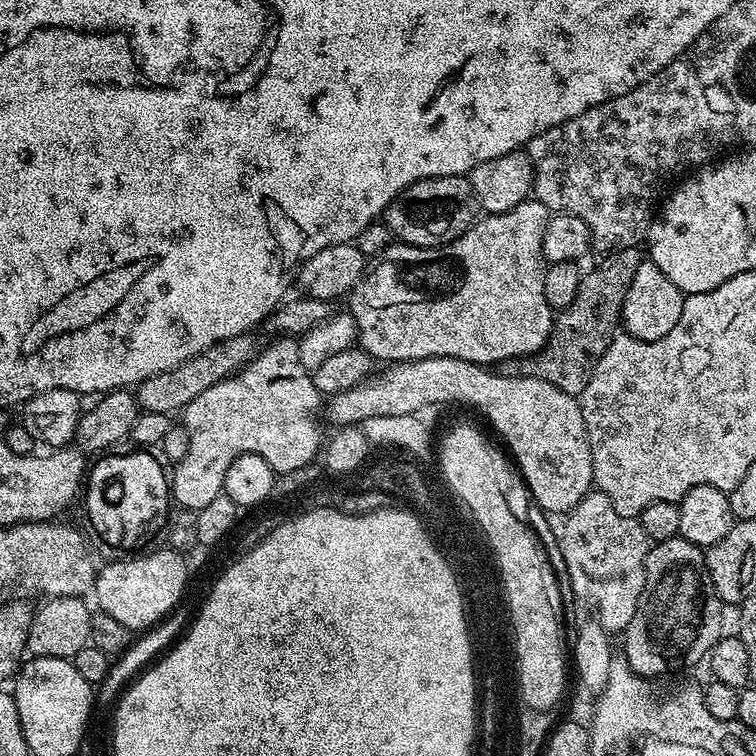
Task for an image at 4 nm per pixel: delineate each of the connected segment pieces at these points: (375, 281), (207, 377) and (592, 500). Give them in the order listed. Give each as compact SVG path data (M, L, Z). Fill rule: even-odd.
M529 198L509 212L481 215L461 236L437 248L390 243L346 300L347 311L356 324L359 347L376 362L458 358L496 366L492 364L535 356L548 340L554 319L554 310L542 294L546 267L542 234L546 234L549 215L550 210L540 200Z
M244 332L241 336L224 340L220 344L202 350L202 354L182 362L182 366L174 366L174 370L154 374L135 385L136 402L145 412L166 414L169 417L175 412L176 414L183 413L184 407L194 402L194 398L198 398L202 390L210 390L210 386L230 378L235 372L241 372L249 362L256 358L256 353L261 351L261 348L262 340L259 340L252 332Z
M593 490L563 520L564 529L559 529L558 539L574 596L577 601L584 603L585 600L596 611L594 618L605 632L623 633L640 605L646 554L650 547L639 519L618 514L606 494Z

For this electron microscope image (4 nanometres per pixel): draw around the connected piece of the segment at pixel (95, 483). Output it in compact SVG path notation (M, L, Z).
M134 450L132 454L108 454L101 457L93 470L89 471L86 480L84 499L88 518L95 532L112 546L120 548L134 548L152 537L159 529L167 525L170 515L170 480L167 471L163 470L163 463L157 460L146 450Z

